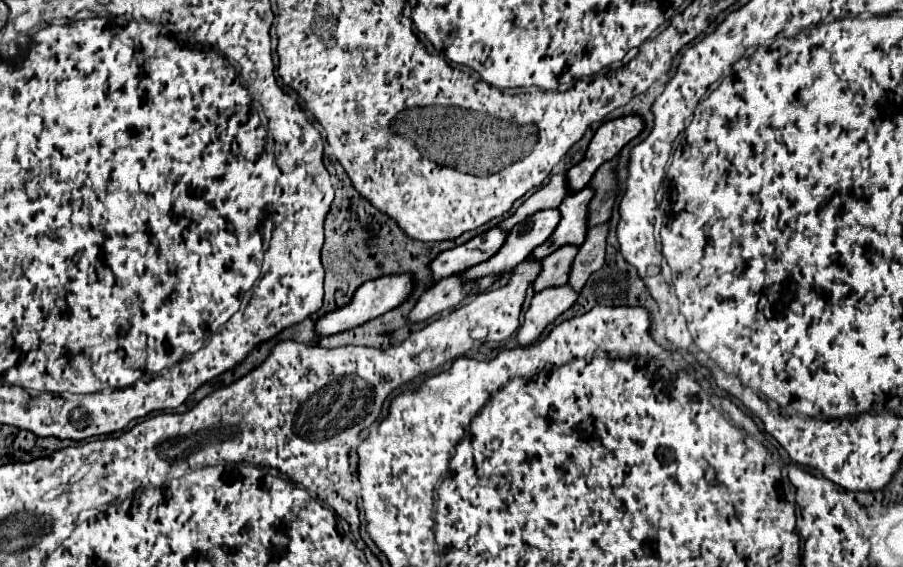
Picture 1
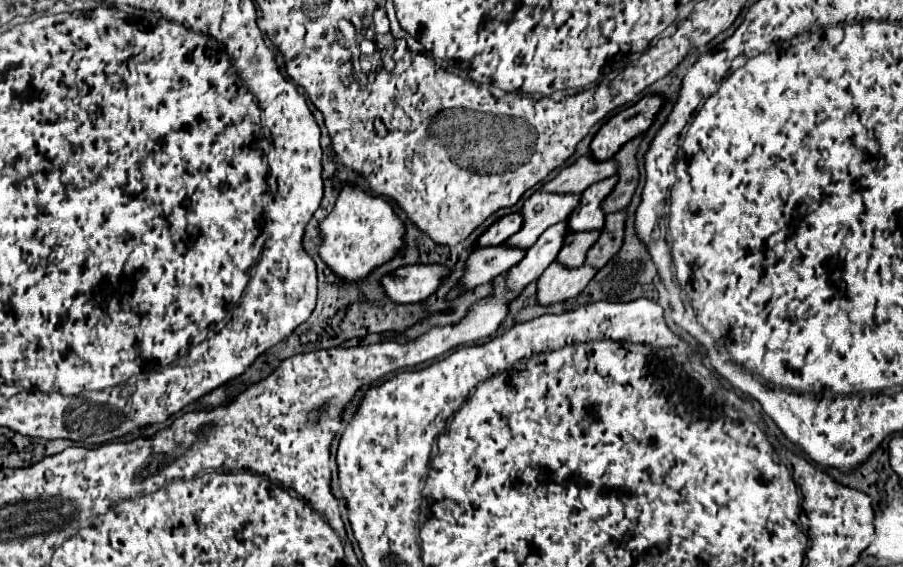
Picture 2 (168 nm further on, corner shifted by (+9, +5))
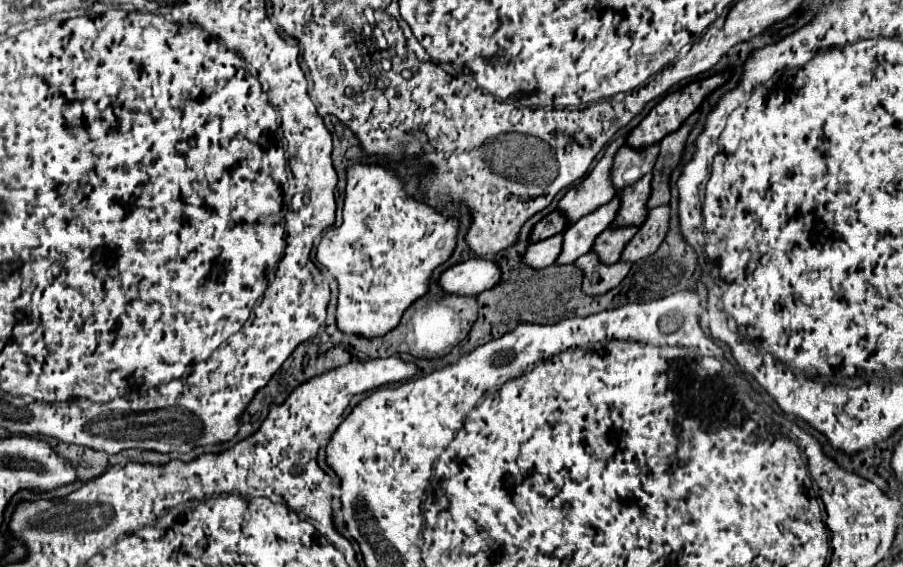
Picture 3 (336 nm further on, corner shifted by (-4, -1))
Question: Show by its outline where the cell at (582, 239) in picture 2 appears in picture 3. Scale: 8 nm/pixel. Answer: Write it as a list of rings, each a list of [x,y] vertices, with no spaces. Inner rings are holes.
[[[628,226],[628,228],[606,228],[592,246],[592,252],[600,258],[602,264],[614,264],[620,258],[620,252],[624,250],[624,246],[632,240],[632,236],[636,234],[636,226]]]

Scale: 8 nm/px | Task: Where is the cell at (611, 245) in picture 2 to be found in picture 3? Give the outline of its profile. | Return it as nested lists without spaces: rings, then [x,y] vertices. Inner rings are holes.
[[[658,206],[648,210],[648,216],[646,216],[648,220],[644,220],[636,236],[622,250],[622,256],[620,256],[622,262],[638,262],[656,252],[656,248],[660,246],[668,230],[668,212],[670,212],[668,206]]]

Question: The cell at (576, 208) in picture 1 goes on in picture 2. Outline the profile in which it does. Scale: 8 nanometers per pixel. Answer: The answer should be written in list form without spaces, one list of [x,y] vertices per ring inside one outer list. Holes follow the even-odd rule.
[[[611,176],[607,180],[601,180],[593,186],[589,186],[581,194],[581,204],[571,212],[569,216],[569,230],[601,230],[605,224],[605,212],[601,208],[603,200],[611,194],[611,188],[615,188],[617,176]]]

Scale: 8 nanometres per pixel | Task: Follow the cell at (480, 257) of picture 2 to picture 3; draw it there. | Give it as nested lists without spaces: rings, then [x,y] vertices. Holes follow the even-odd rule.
[[[556,234],[552,238],[546,238],[546,240],[540,240],[540,242],[534,242],[526,248],[526,252],[520,256],[522,262],[526,266],[532,266],[532,268],[546,268],[550,266],[556,256],[560,254],[560,246],[562,246],[562,234]]]

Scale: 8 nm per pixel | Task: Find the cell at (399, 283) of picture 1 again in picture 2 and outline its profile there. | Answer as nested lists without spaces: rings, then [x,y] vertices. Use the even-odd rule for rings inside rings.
[[[413,264],[403,266],[395,272],[399,280],[395,280],[393,276],[385,276],[381,284],[391,300],[399,304],[413,304],[423,302],[433,292],[437,292],[439,284],[449,274],[451,270],[443,264]]]

